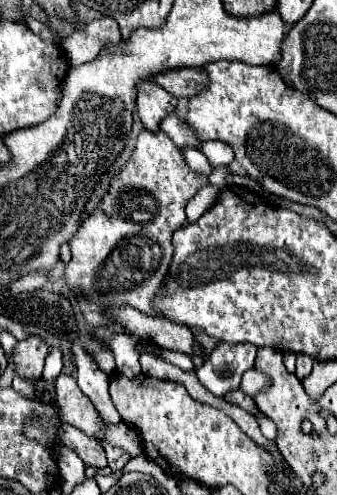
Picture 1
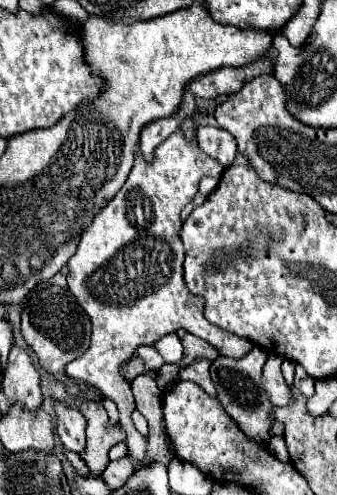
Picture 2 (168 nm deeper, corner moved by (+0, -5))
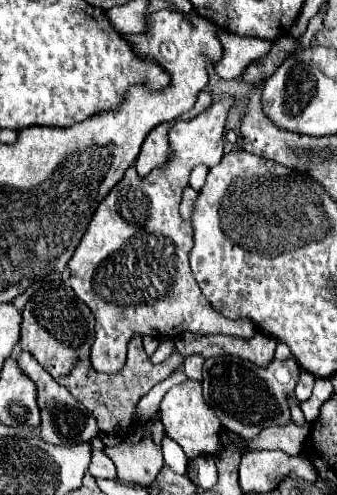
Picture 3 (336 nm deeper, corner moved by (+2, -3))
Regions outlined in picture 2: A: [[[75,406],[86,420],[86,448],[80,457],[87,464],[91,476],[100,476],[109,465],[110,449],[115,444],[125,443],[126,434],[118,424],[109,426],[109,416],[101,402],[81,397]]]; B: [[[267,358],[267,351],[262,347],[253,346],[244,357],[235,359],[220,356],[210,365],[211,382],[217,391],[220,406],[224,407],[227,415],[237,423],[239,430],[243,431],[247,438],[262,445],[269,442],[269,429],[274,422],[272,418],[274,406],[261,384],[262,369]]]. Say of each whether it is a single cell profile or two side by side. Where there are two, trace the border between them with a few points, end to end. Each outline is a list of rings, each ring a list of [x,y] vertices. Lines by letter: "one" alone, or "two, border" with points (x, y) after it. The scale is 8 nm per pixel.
A: one
B: one

